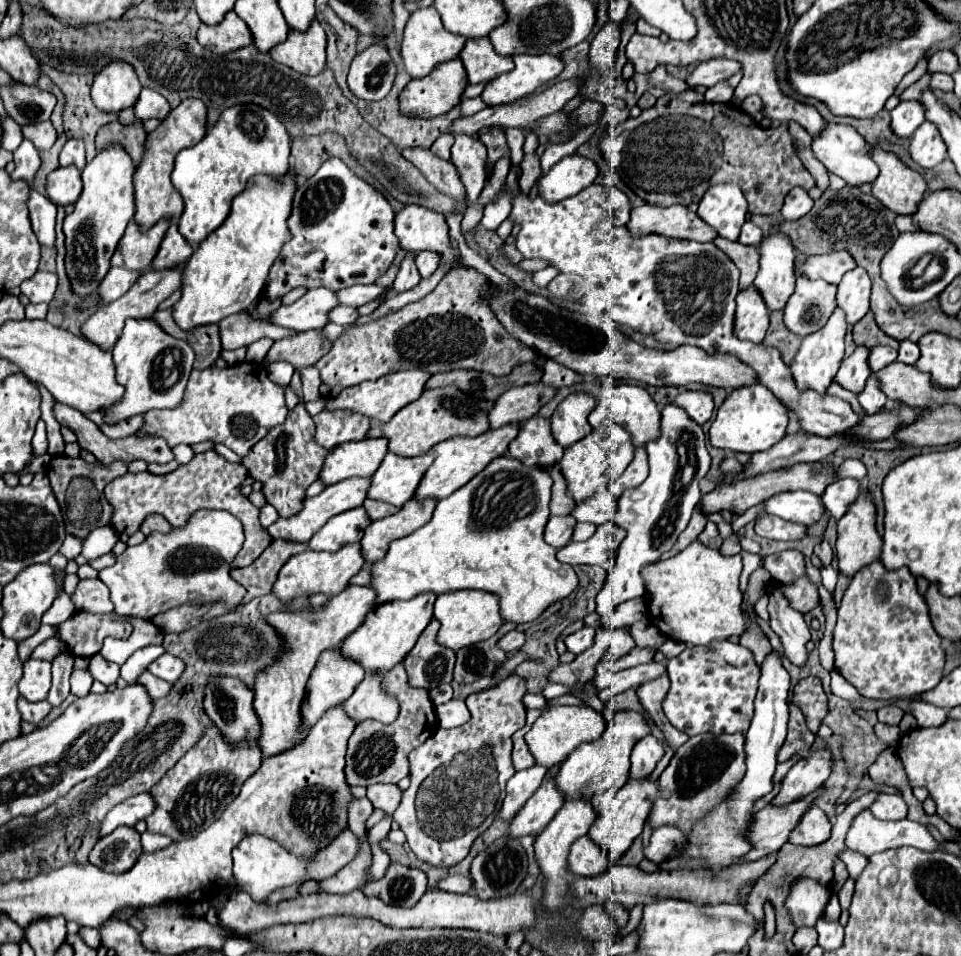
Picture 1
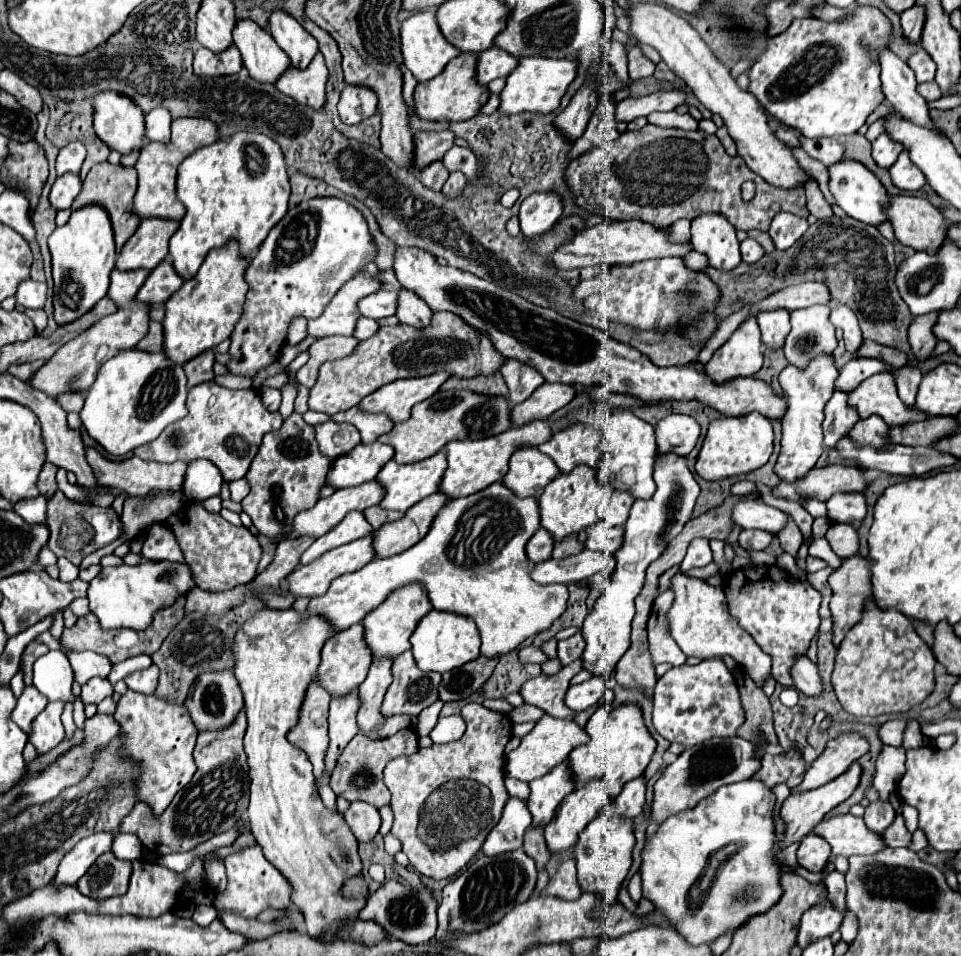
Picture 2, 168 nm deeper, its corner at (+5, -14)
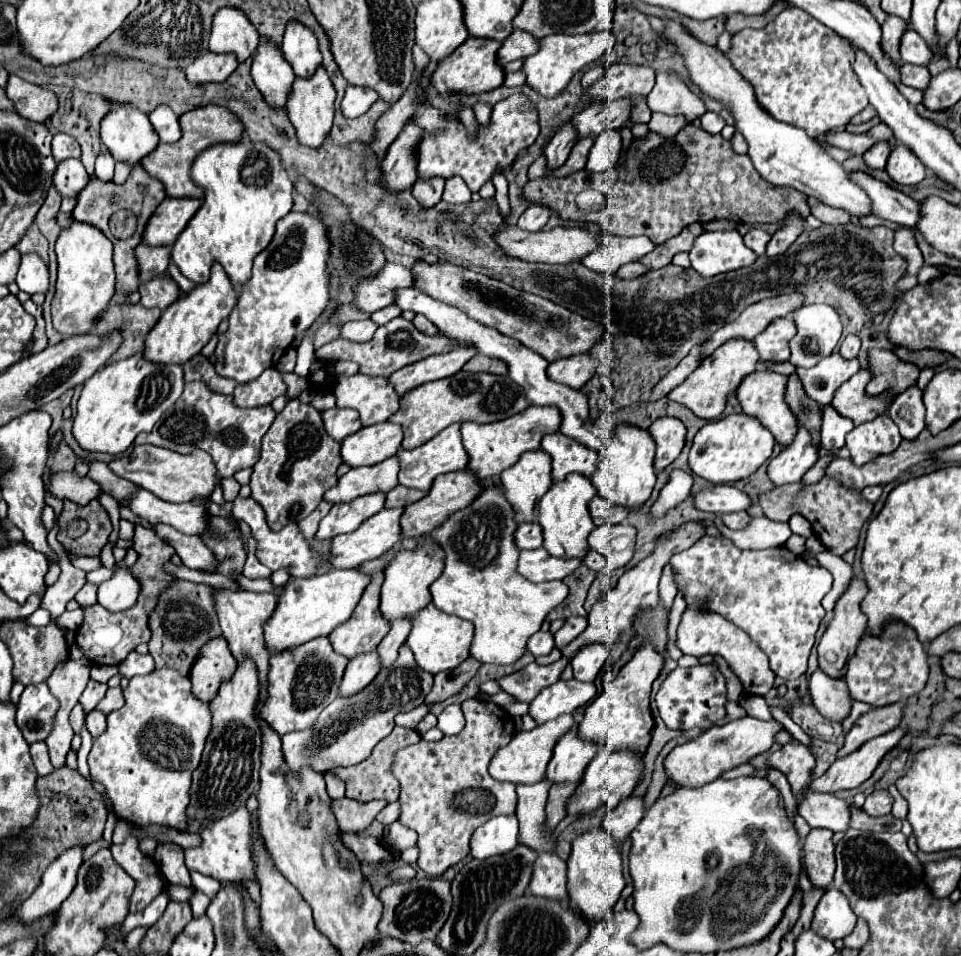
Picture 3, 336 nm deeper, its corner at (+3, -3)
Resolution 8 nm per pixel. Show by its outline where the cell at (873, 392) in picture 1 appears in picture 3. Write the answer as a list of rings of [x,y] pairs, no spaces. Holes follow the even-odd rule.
[[[888,414],[876,416],[872,422],[856,426],[850,436],[846,436],[846,448],[850,450],[854,464],[866,464],[882,454],[892,454],[900,442],[902,436],[898,426]]]

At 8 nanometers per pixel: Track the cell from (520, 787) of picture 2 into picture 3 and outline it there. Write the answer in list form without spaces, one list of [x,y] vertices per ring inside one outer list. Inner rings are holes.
[[[542,780],[532,786],[516,786],[518,792],[518,808],[516,816],[520,822],[518,842],[536,852],[554,852],[556,840],[546,824],[546,798],[548,798],[550,780]]]

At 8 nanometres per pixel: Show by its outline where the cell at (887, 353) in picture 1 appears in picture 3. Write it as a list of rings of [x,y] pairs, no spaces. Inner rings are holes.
[[[838,352],[830,354],[826,360],[816,364],[814,368],[808,368],[808,370],[796,368],[806,396],[822,406],[830,404],[838,386],[850,380],[858,370],[860,370],[860,364],[856,358],[844,360]]]

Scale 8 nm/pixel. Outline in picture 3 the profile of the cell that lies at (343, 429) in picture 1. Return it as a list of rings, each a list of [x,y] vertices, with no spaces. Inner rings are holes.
[[[330,408],[322,412],[324,418],[324,426],[326,432],[336,440],[342,442],[346,436],[358,432],[362,428],[360,424],[360,416],[356,410],[348,410],[348,408]]]

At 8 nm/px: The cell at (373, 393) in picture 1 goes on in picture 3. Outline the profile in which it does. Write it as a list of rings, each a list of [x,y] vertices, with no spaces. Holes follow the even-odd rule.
[[[456,346],[454,350],[434,354],[430,358],[424,358],[424,360],[410,364],[410,366],[404,366],[402,370],[398,370],[390,376],[390,382],[394,384],[394,388],[402,396],[420,384],[454,376],[456,372],[462,370],[462,366],[472,356],[476,356],[476,352],[478,350],[474,346]]]

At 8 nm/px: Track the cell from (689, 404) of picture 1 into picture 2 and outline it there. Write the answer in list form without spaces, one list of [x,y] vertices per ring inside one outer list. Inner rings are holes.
[[[668,413],[656,425],[658,451],[674,451],[678,455],[688,455],[700,437],[700,425],[692,415]]]

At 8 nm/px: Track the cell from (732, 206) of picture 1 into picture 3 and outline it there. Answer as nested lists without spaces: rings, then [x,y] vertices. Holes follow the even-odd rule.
[[[736,230],[704,232],[696,238],[690,252],[692,268],[704,278],[750,266],[756,258],[758,256],[744,246],[742,236]]]

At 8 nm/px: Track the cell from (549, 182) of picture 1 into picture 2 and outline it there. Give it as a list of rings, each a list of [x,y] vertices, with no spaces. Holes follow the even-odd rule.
[[[556,191],[532,193],[520,205],[520,229],[524,237],[534,237],[552,229],[562,215],[562,195]]]

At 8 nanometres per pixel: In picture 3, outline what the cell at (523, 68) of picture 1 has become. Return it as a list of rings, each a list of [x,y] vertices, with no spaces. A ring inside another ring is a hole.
[[[610,30],[588,32],[588,34],[578,34],[578,36],[570,36],[570,34],[546,36],[546,40],[542,40],[540,50],[524,60],[522,70],[526,74],[526,84],[530,84],[538,94],[542,94],[546,98],[554,98],[566,88],[566,84],[578,70],[582,70],[584,66],[598,60],[604,52],[608,52],[614,46],[614,42],[616,42],[616,38]]]

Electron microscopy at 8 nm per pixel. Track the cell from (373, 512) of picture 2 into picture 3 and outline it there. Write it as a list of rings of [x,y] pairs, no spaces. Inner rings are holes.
[[[396,486],[394,490],[388,492],[386,496],[386,508],[404,508],[410,506],[414,502],[418,502],[420,498],[424,498],[428,492],[418,492],[416,488],[406,488],[406,486]]]

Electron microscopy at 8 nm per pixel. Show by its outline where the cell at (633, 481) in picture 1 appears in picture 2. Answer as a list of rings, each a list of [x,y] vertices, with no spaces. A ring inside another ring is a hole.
[[[614,491],[608,503],[608,511],[606,515],[600,515],[600,519],[604,519],[608,525],[624,525],[632,503],[634,499],[626,491]]]

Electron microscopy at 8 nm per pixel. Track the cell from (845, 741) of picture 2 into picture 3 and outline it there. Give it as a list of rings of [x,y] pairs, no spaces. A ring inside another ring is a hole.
[[[904,702],[874,708],[874,710],[866,712],[866,714],[862,714],[854,722],[852,730],[846,734],[844,746],[840,748],[838,756],[846,756],[846,754],[854,752],[858,746],[862,746],[866,740],[882,736],[882,734],[894,730],[902,720],[902,714],[904,714]]]

